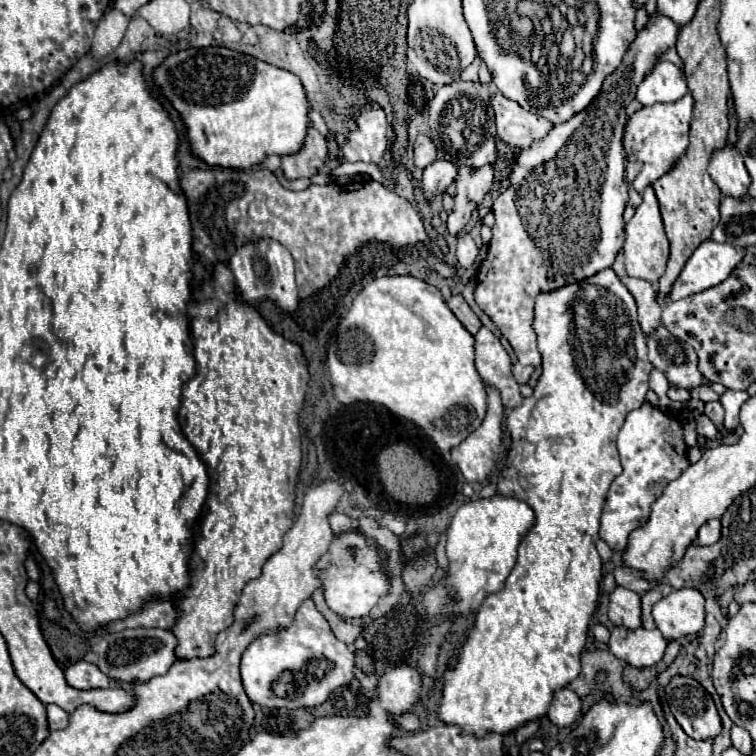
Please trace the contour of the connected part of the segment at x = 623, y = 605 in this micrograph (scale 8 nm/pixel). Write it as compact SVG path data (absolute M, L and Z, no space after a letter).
M617 586L609 596L609 620L615 626L637 630L641 626L641 596L633 590Z

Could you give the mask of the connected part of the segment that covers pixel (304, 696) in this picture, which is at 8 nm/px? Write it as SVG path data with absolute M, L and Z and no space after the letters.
M311 600L299 606L287 630L259 636L241 656L243 688L251 702L265 708L305 708L323 704L335 688L351 682L353 668L355 656L351 648L331 634L327 620L317 612Z

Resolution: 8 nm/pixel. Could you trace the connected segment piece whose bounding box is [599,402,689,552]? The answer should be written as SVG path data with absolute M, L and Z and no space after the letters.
M649 402L627 414L617 438L617 448L623 472L613 480L609 488L599 536L609 544L611 550L623 552L627 548L627 536L649 520L651 504L659 498L671 480L679 478L679 474L689 468L689 458L681 422L665 414L661 408L651 406Z

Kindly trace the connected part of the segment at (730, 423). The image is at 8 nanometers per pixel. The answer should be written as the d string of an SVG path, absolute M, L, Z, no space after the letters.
M725 390L725 394L721 394L719 402L725 408L725 436L733 434L735 428L739 426L739 410L741 406L747 402L749 394L747 392L733 392L733 390Z

